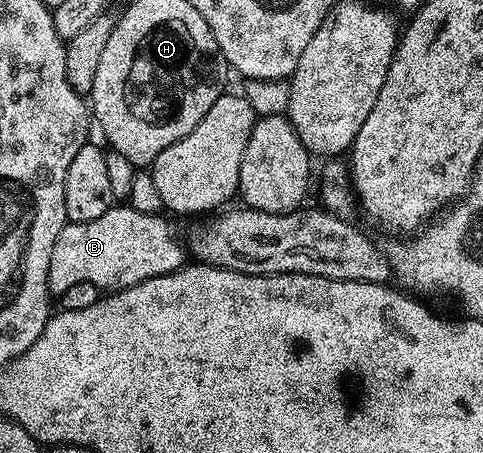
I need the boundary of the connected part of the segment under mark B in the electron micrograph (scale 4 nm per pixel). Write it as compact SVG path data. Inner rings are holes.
M114 206L99 214L99 218L91 218L91 222L67 222L51 250L50 293L60 294L67 286L75 286L75 282L91 282L106 293L118 292L182 267L187 260L186 245L177 237L176 226L163 217Z

